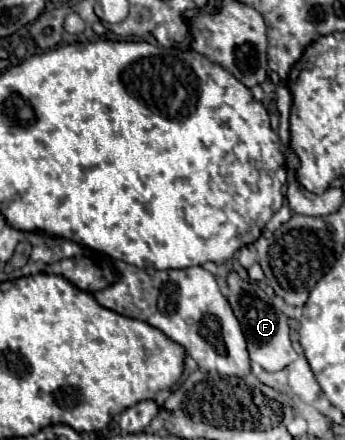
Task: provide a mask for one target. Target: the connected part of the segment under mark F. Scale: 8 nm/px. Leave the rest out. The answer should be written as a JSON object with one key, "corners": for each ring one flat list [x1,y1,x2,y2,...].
{"corners":[[237,273,229,275,229,303,233,307,235,317,241,323,241,329,247,339,247,351,251,361,259,363,265,371,281,371,297,359,297,353,291,347,289,339,289,321,287,317,273,305,259,283,249,279,241,279]]}

